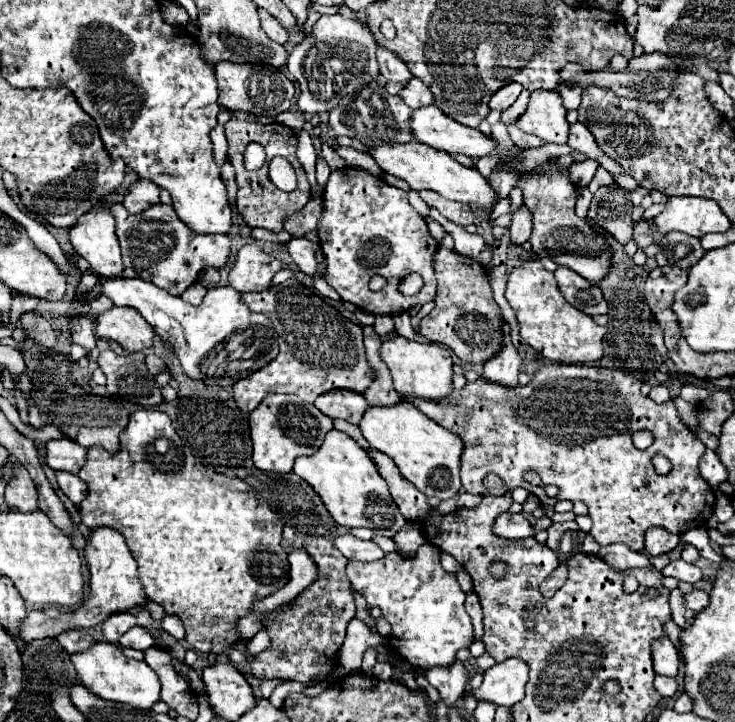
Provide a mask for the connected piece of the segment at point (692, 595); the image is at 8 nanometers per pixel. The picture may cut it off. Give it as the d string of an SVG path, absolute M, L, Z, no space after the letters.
M692 590L686 594L686 606L694 612L702 612L710 604L710 594L704 590Z

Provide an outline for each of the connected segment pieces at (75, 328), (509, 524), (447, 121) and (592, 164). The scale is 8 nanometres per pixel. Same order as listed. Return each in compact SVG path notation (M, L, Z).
M78 316L70 322L70 332L72 332L72 342L82 346L86 352L96 348L96 336L94 336L94 324L86 320L86 316Z
M504 512L498 516L498 520L494 522L494 534L502 536L502 538L528 538L534 536L534 528L528 522L528 518L524 514L512 514L512 512Z
M438 106L414 110L412 120L410 120L410 128L414 130L414 134L416 134L416 138L420 142L424 142L424 144L428 144L432 148L440 148L442 152L448 152L448 154L466 154L474 162L488 156L488 154L500 156L500 148L498 148L498 144L496 144L496 140L492 136L484 136L476 128L466 128L464 124L458 124L456 120L446 116Z
M591 159L572 164L568 168L571 181L578 188L587 187L595 175L597 165L597 162Z

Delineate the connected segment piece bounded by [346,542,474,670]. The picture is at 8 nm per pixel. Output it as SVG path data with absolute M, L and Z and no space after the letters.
M426 542L418 548L416 556L402 556L400 552L390 552L376 562L348 562L346 566L348 580L352 586L366 598L370 606L382 610L382 616L392 624L392 636L400 642L392 642L396 652L406 658L410 664L428 670L434 666L448 668L456 662L456 652L468 648L474 642L474 628L470 616L464 610L464 592L454 574L446 572L440 566L440 550L434 544Z

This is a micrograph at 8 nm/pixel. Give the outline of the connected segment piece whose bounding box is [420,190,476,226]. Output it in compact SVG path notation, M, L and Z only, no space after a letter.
M422 190L420 192L422 200L428 204L428 206L434 206L440 210L440 214L444 218L448 218L450 222L458 224L458 226L468 226L474 222L474 210L462 202L450 202L442 196L438 196L438 192L432 192L432 190Z

